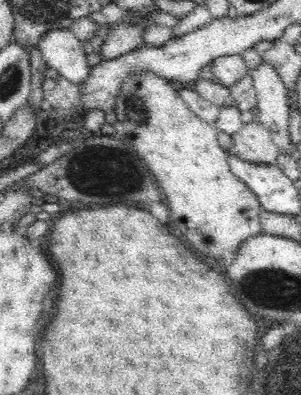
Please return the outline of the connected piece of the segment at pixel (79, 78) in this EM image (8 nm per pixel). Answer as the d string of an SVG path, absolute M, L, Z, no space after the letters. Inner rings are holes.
M69 29L46 31L38 43L38 49L48 66L75 83L79 88L86 83L93 68L88 65L84 42Z

